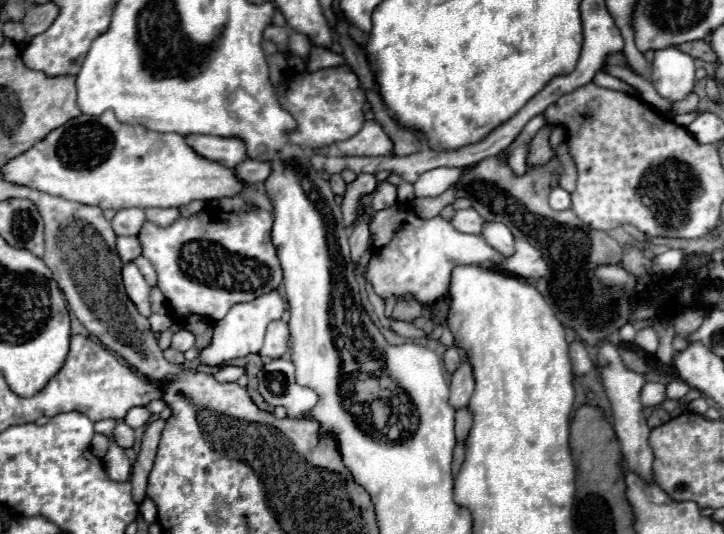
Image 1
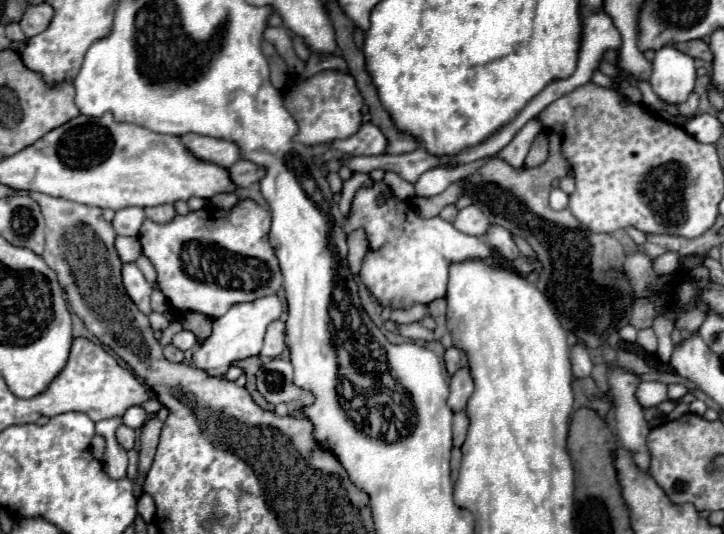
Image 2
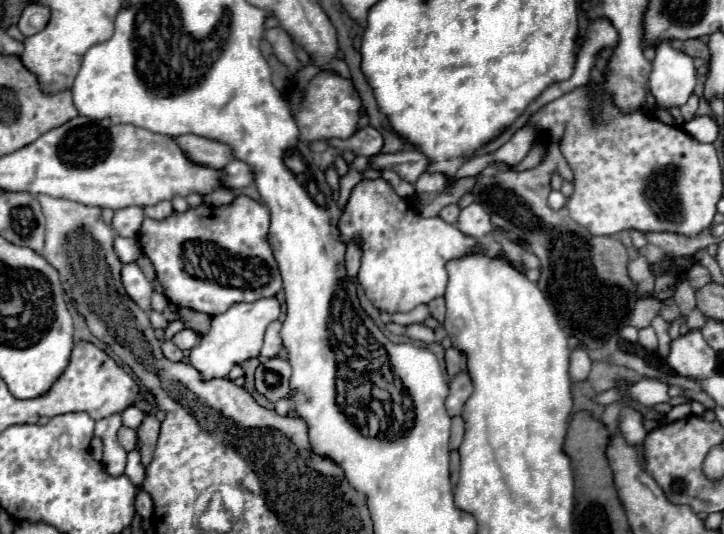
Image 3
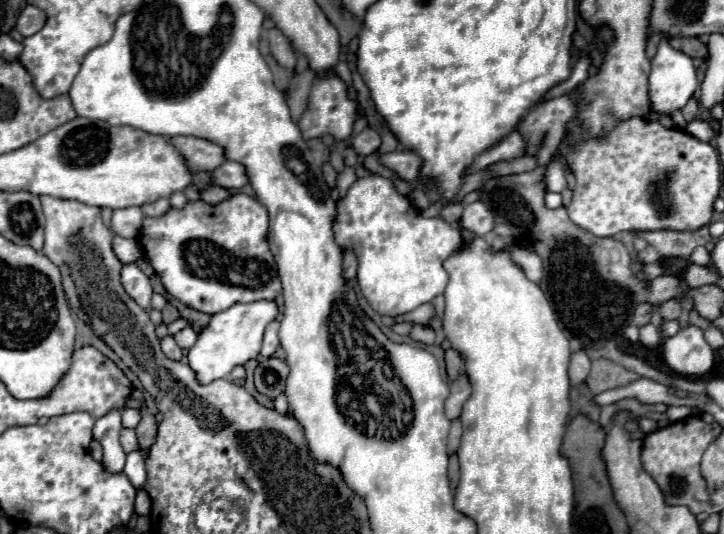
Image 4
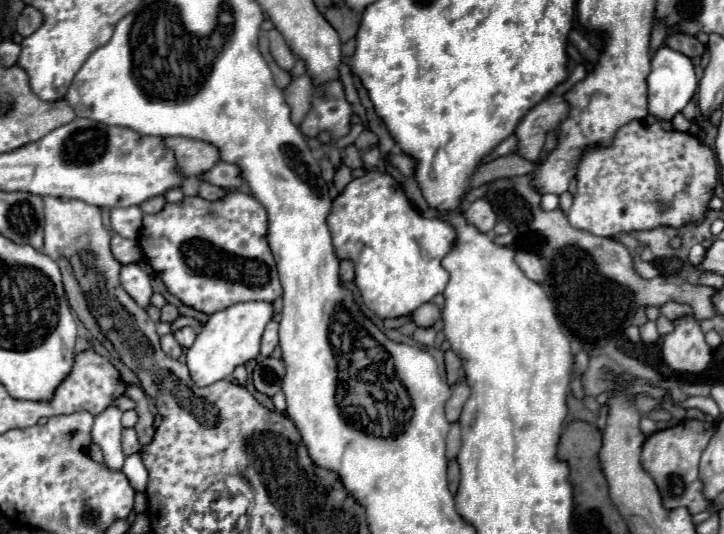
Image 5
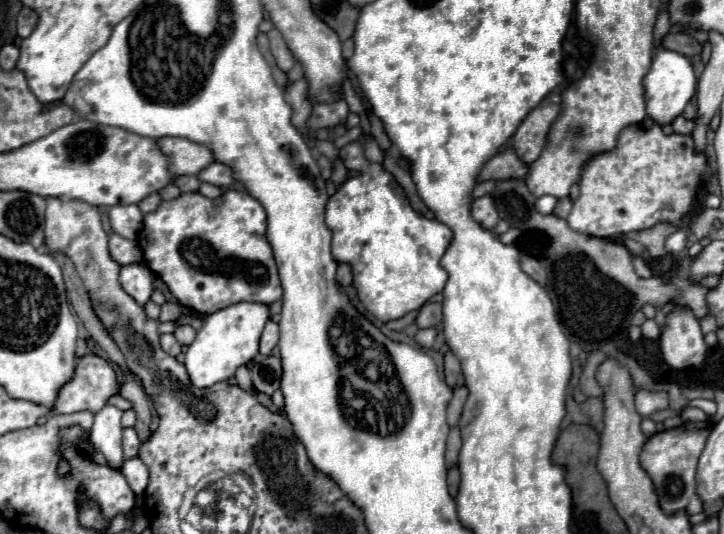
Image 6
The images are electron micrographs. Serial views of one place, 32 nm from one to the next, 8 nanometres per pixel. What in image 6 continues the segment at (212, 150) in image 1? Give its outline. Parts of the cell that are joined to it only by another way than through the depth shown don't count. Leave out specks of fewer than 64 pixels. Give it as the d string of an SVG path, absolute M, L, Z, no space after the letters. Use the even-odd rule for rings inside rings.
M160 138L164 154L170 156L170 170L178 176L196 176L214 162L214 154L208 146L186 138Z

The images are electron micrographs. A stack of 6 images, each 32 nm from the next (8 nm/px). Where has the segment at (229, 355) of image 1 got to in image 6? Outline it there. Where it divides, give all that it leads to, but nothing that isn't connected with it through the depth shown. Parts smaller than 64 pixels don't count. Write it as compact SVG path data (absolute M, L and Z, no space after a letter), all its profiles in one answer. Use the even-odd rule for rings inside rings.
M238 302L214 314L208 314L196 340L186 350L186 368L194 386L208 388L216 382L234 376L236 368L248 364L258 354L258 344L266 322L270 320L270 306L260 302Z

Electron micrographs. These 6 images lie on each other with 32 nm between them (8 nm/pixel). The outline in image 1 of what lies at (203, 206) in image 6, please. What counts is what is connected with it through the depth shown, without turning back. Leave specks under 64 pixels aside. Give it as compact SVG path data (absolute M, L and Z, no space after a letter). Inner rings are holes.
M252 206L250 212L226 214L206 208L192 218L180 218L168 228L146 222L138 234L142 254L158 274L158 288L174 308L178 320L192 314L218 322L232 304L252 302L254 298L278 288L282 266L272 244L274 216Z

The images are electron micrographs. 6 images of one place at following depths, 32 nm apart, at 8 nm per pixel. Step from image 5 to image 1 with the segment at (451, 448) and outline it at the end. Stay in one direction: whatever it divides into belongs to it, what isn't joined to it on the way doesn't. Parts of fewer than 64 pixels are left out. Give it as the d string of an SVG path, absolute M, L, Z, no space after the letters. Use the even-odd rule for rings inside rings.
M460 408L456 412L456 438L458 438L458 442L466 440L470 428L472 428L472 412L470 412L470 408Z

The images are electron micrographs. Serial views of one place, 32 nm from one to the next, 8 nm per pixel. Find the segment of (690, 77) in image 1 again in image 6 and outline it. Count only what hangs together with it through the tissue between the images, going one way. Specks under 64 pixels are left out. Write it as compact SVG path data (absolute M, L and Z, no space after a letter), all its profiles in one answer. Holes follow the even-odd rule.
M660 48L656 56L652 58L652 68L648 76L644 78L644 88L646 88L646 112L652 120L658 124L668 124L672 122L678 114L682 114L684 106L690 102L690 98L696 92L696 76L692 70L690 60L684 54L672 52L668 48Z

